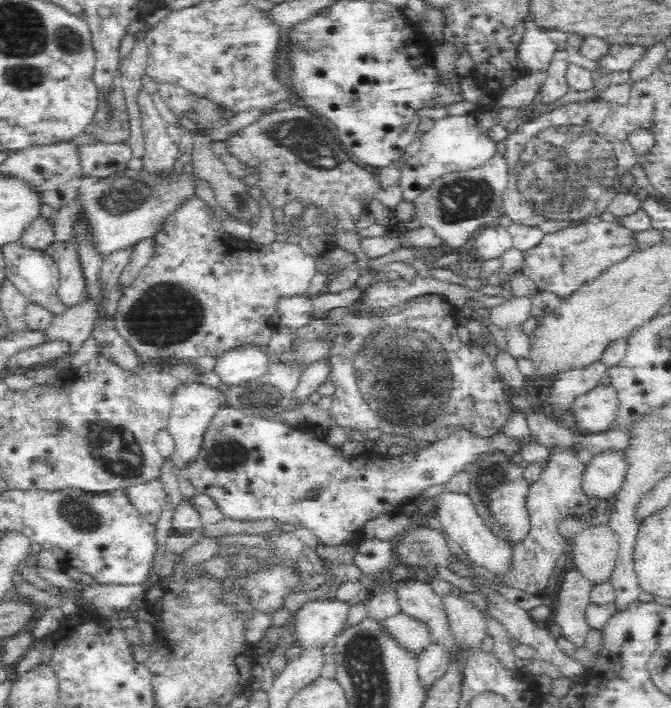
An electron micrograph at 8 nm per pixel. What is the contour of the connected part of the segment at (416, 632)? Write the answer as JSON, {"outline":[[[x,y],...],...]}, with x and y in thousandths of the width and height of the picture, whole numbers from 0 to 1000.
{"outline":[[[596,864],[584,873],[569,876],[565,886],[566,897],[572,894],[578,903],[584,903],[599,919],[614,925],[617,931],[623,929],[624,924],[644,908],[638,884]]]}

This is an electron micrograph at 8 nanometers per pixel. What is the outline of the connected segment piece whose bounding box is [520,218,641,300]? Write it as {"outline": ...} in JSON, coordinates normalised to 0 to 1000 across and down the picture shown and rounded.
{"outline":[[[891,308],[875,309],[873,314],[861,314],[838,322],[838,325],[814,329],[805,342],[779,356],[779,386],[793,394],[803,412],[823,412],[836,424],[845,422],[864,404],[885,397],[896,391],[903,380],[931,369],[945,357],[955,356],[951,342],[948,342],[948,326],[936,319],[930,319],[921,309]]]}

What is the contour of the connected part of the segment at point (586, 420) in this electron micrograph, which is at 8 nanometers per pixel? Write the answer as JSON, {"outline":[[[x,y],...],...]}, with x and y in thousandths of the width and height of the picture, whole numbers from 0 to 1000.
{"outline":[[[891,545],[846,571],[846,581],[855,588],[852,607],[858,605],[864,610],[894,612],[909,606],[909,599],[917,596],[918,579],[921,561],[911,545]]]}

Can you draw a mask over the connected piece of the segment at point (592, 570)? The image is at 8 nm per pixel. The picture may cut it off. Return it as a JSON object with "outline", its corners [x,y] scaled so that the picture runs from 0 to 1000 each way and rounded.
{"outline":[[[905,740],[879,742],[854,761],[855,804],[882,828],[906,823],[920,795],[923,767]]]}

